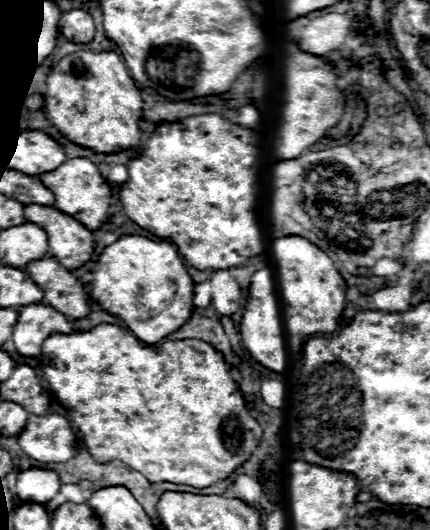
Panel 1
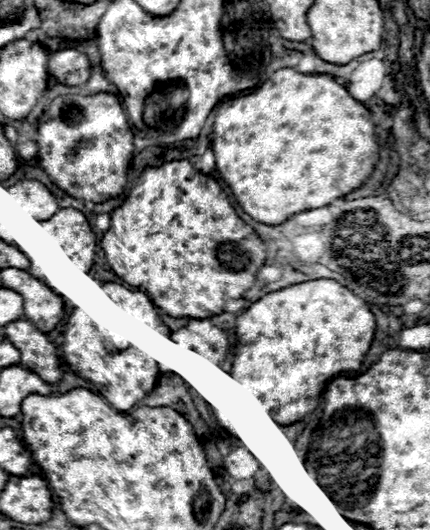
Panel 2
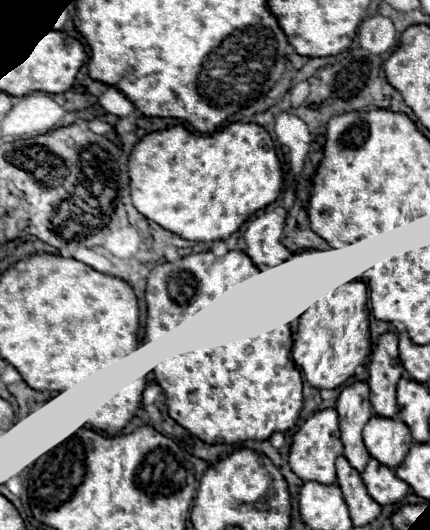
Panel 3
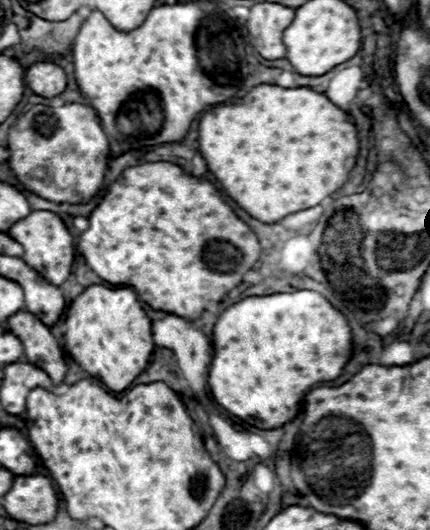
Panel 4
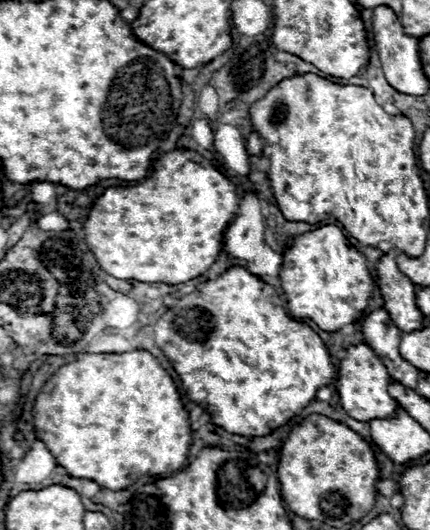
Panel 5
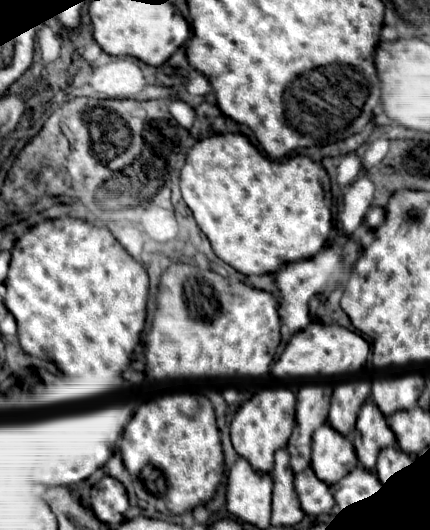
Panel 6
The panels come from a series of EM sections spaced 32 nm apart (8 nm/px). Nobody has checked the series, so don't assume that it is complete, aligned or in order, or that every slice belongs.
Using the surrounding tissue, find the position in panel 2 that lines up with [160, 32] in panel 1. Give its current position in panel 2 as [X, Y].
[164, 69]

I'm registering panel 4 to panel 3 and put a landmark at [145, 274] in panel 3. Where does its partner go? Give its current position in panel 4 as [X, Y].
[262, 243]

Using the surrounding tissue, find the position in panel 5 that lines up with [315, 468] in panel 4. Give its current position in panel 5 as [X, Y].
[158, 99]

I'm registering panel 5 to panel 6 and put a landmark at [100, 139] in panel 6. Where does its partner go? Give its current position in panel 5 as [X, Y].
[18, 300]

